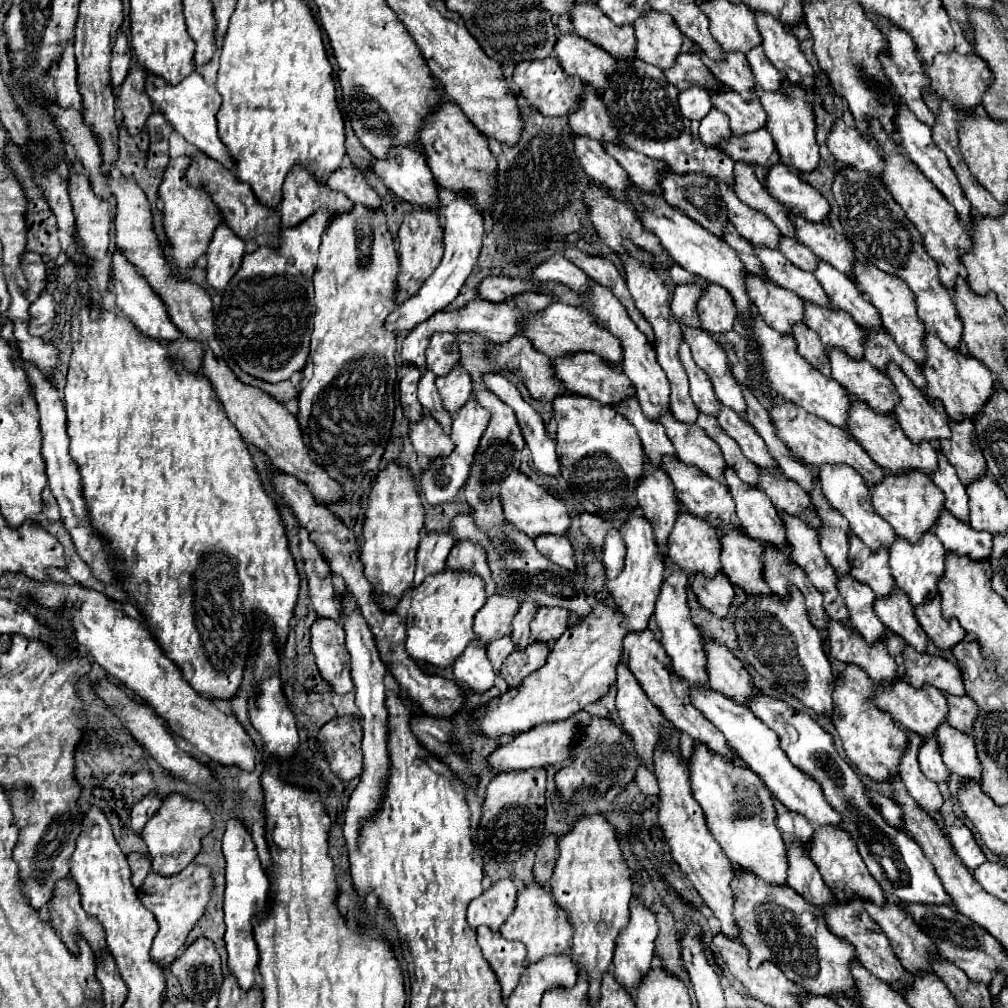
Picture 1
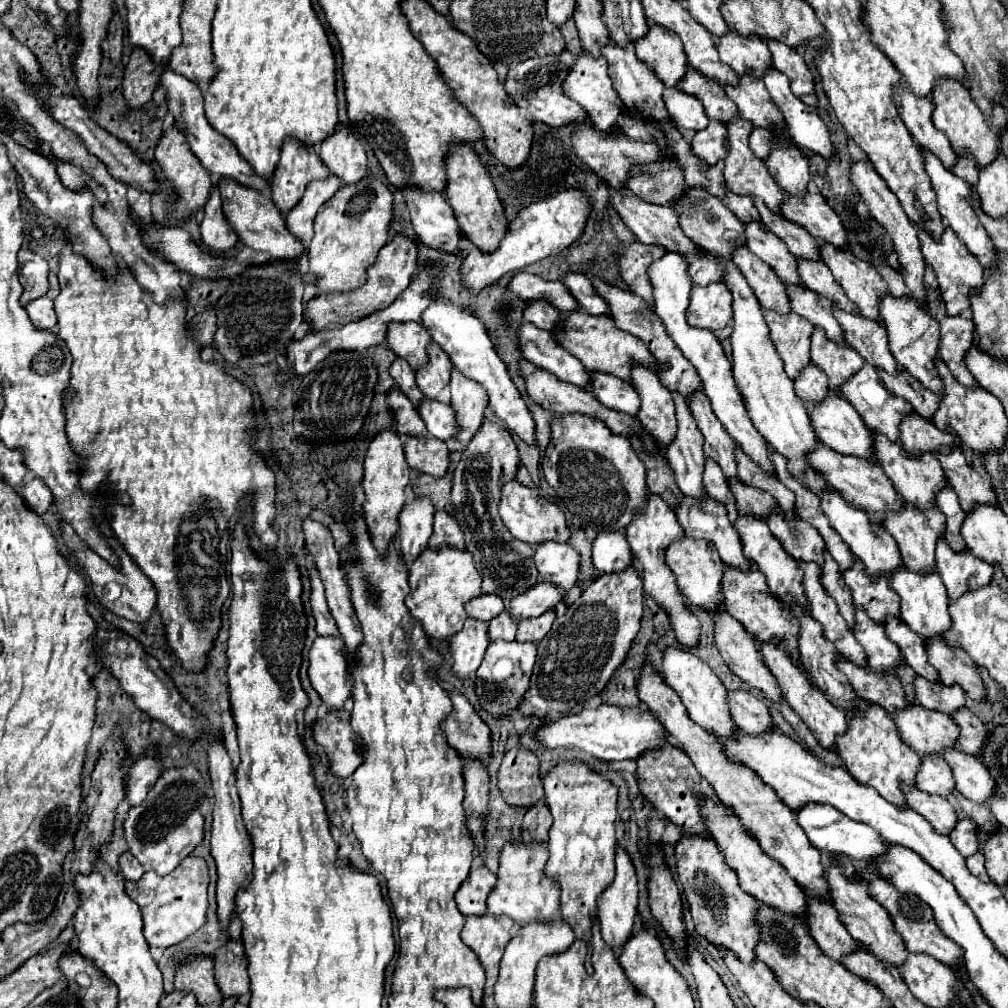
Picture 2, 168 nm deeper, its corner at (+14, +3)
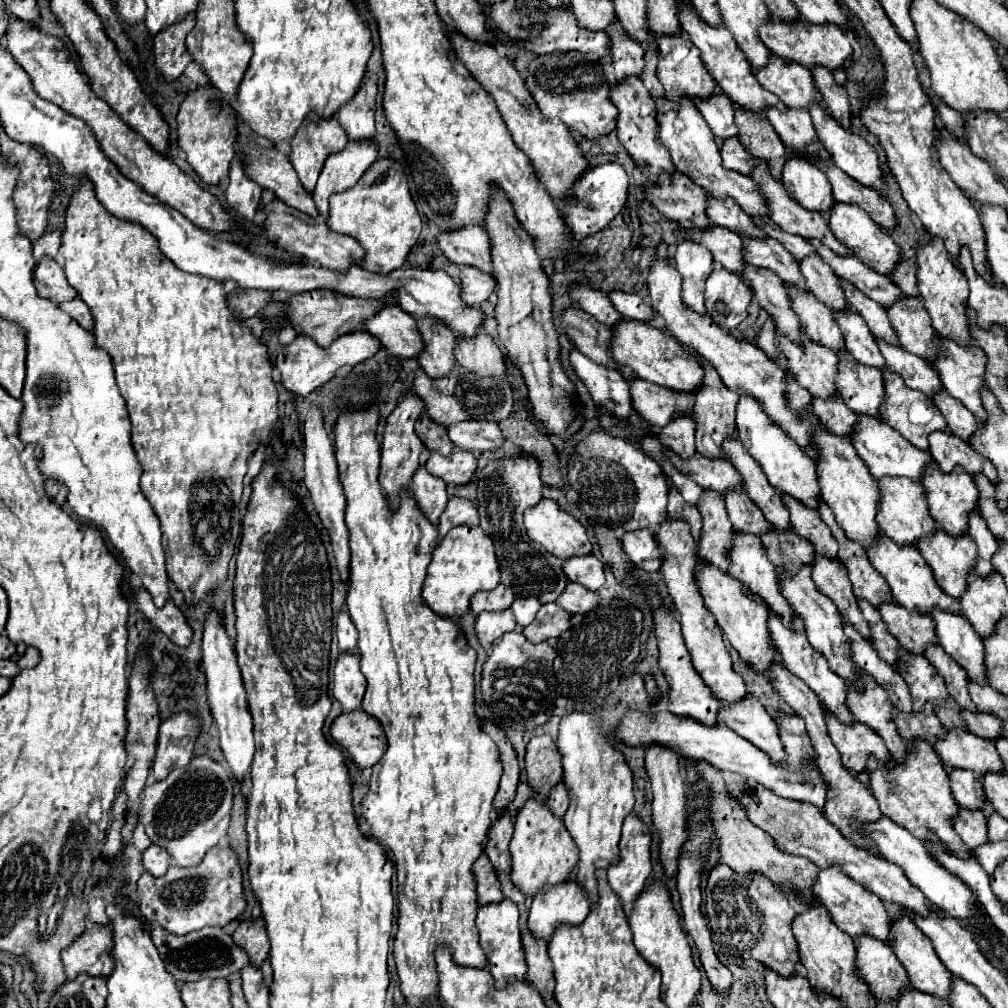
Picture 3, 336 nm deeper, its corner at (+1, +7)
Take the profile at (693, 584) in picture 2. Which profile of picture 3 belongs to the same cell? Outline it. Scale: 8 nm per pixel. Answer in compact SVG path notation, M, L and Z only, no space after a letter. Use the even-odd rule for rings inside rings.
M705 563L703 567L699 567L695 571L695 579L697 579L699 591L705 599L707 609L713 613L715 621L719 623L723 633L727 635L731 647L739 653L739 657L747 665L751 665L757 673L765 675L769 665L777 657L777 649L771 643L771 633L767 627L767 619L769 619L767 603L763 603L757 595L749 595L747 587L743 587L743 583L739 583L735 577L719 571L717 567L713 567L709 563Z

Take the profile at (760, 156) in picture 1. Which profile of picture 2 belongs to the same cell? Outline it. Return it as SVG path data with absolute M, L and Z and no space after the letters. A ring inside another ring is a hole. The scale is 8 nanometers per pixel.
M754 127L750 133L750 149L754 151L756 157L766 159L768 151L770 151L770 143L772 143L772 135L768 129L764 127Z

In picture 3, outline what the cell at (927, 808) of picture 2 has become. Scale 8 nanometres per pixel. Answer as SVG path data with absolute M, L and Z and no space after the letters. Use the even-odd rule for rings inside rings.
M963 811L955 817L955 831L967 847L979 847L989 841L987 837L987 819L981 811Z

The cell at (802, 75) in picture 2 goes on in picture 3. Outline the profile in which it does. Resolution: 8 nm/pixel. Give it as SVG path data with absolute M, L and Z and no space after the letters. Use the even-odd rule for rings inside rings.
M813 67L811 69L813 79L817 89L821 91L829 113L833 119L839 121L841 127L849 129L851 127L851 119L853 119L853 111L851 111L851 103L849 103L849 95L847 91L841 89L841 85L833 79L833 73L827 71L825 67Z

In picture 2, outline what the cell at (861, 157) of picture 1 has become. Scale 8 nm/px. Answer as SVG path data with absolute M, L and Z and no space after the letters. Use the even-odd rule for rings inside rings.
M852 159L850 161L850 181L854 183L856 191L860 193L862 201L866 203L868 211L874 215L874 219L878 223L882 223L892 241L894 241L894 247L896 247L896 253L898 253L898 261L900 265L904 265L904 281L906 281L906 287L908 287L908 293L910 297L918 299L918 301L924 301L924 293L926 293L926 285L924 285L924 257L920 253L920 243L918 243L918 229L910 223L908 215L902 211L896 195L886 187L886 183L882 181L882 177L870 167L870 163L866 159Z

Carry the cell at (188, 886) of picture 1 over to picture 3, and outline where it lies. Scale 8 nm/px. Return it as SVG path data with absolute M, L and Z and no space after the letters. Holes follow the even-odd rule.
M213 847L195 867L169 867L163 877L143 873L137 881L141 895L141 913L149 923L161 925L173 935L185 935L209 925L221 925L239 919L247 907L243 895L243 871L237 853L231 847Z

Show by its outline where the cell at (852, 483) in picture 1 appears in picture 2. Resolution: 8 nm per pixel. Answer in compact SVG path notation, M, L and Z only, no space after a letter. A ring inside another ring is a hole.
M830 489L822 495L822 511L824 515L830 519L830 525L834 527L834 531L844 539L844 543L850 547L850 551L862 559L866 571L870 571L870 575L880 575L880 573L890 573L894 567L902 565L902 559L900 559L900 551L898 551L898 545L894 541L894 537L888 535L888 531L880 525L880 523L874 523L868 519L868 513L864 509L858 509L854 507L852 503L846 503L846 499Z

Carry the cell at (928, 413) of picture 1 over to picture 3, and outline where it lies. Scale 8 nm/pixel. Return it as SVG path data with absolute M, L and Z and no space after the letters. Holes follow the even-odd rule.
M935 431L929 437L929 453L937 461L943 473L951 473L957 465L963 467L969 475L985 473L989 461L985 461L969 443L963 443L959 437L947 431Z

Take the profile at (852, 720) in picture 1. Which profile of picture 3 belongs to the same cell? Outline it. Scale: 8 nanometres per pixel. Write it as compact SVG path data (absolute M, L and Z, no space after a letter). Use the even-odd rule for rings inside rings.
M915 741L913 751L907 757L907 763L895 767L895 763L881 765L869 759L869 785L879 801L881 815L891 819L895 825L907 829L913 837L921 839L923 843L929 835L935 833L939 843L959 859L973 857L973 849L969 849L953 829L953 819L959 813L959 805L951 793L949 777L941 765L939 755L933 747L925 741Z

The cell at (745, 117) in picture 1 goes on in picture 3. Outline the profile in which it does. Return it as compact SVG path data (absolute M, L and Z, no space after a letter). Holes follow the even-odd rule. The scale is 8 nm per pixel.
M757 163L755 165L755 171L751 173L751 177L755 179L755 183L759 183L759 187L763 187L763 193L767 195L767 199L771 199L771 219L787 233L791 235L799 235L803 237L805 241L811 241L811 239L819 239L823 245L827 245L831 251L835 251L837 255L849 255L849 247L845 247L829 229L827 225L827 217L825 215L819 215L819 213L813 213L813 211L807 211L803 207L799 207L797 203L793 203L793 199L787 195L785 187L781 185L781 181L775 181L771 179L771 175L767 175L767 167L765 163Z

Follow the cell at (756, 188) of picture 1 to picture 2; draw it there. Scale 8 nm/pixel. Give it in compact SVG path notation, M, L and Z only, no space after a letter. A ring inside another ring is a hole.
M754 197L754 205L758 207L758 213L762 217L762 223L772 231L776 233L786 245L788 245L788 251L796 257L806 257L806 259L820 259L820 245L822 241L820 239L814 239L804 227L800 227L798 223L790 221L790 219L784 219L782 215L770 211L762 199L756 199Z

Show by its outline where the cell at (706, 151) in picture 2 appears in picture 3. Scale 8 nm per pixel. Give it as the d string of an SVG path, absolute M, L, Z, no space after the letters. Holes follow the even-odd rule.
M725 139L721 147L723 167L729 171L737 171L741 175L751 175L753 167L757 165L757 159L749 155L749 151L739 143L739 139Z

